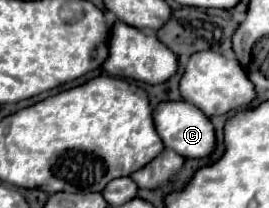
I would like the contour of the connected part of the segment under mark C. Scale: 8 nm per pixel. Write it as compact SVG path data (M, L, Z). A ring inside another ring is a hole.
M185 100L161 102L155 110L155 126L157 126L157 132L159 132L165 148L177 150L177 154L181 154L183 158L201 160L201 158L211 156L217 148L217 138L215 138L211 120L191 102L185 102Z

